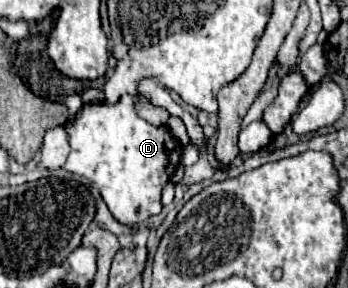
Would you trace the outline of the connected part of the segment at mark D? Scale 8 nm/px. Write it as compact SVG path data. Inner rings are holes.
M122 95L118 103L84 103L84 107L76 113L72 121L68 121L66 133L68 133L68 143L70 143L70 155L64 163L66 171L72 171L76 175L86 177L102 195L104 203L108 205L110 213L114 219L126 227L136 227L140 223L146 223L148 217L160 215L162 203L160 195L164 185L170 181L172 171L170 171L170 153L182 155L182 145L178 139L172 137L170 129L166 125L152 125L146 119L138 117L136 111L138 99L134 95Z

